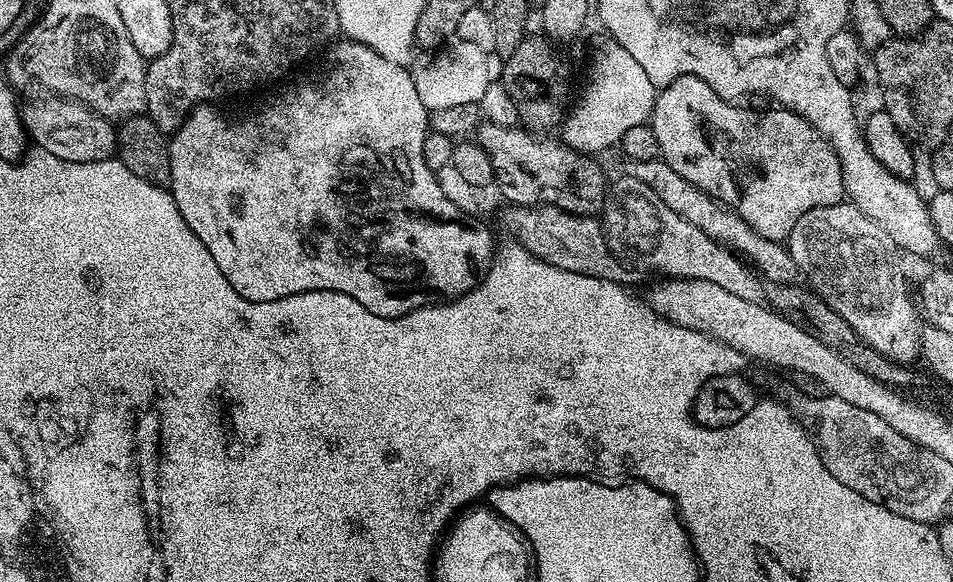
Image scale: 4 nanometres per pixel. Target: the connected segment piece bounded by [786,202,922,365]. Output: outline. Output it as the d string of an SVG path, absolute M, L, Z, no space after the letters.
M841 202L834 206L818 206L802 218L789 234L786 247L801 273L808 272L807 283L832 307L834 311L856 331L864 343L868 344L878 354L890 358L899 364L911 365L912 359L921 355L920 334L922 331L922 316L918 311L914 292L908 289L908 280L904 277L904 268L900 265L902 249L862 210L858 210L851 202Z

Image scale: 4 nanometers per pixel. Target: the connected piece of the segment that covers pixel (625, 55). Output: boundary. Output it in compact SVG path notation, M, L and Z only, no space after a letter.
M615 38L598 41L596 49L592 52L592 65L588 68L588 81L580 92L580 101L577 102L576 109L574 104L562 121L563 143L585 154L597 154L596 152L606 151L611 144L612 147L619 145L622 134L626 134L626 130L639 124L649 123L657 95L658 90L650 82L646 70L642 70L642 65L626 51L626 46L619 44Z

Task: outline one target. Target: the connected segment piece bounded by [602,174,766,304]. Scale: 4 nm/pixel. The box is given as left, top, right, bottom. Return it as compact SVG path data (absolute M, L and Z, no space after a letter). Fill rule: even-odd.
M627 174L621 176L617 184L611 185L602 209L604 237L608 240L610 250L619 260L640 270L650 268L654 272L664 272L660 274L668 278L714 282L714 286L722 286L722 290L730 290L730 294L746 298L746 302L758 304L765 299L765 285L740 256L722 244L715 244L706 234L702 234L702 230L698 230L698 226L686 222L682 214L674 214L674 210L670 210L670 206L666 206L666 202L662 202L662 198L654 190L650 190L650 186L646 186L646 182L638 182L638 178Z

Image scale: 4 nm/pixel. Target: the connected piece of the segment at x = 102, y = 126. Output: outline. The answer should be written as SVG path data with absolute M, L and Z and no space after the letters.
M51 94L45 100L32 100L22 108L24 129L37 149L54 154L66 162L98 162L110 160L118 152L118 132L113 121L98 115L79 100L70 100Z

